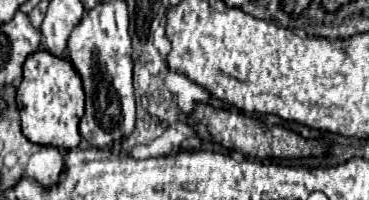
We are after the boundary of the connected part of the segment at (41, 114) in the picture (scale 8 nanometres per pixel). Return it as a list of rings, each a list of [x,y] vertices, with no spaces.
[[[36,52],[24,62],[24,78],[18,86],[18,110],[22,118],[24,136],[40,146],[76,148],[80,144],[78,122],[84,114],[84,88],[82,80],[64,58],[56,58],[50,52]]]

